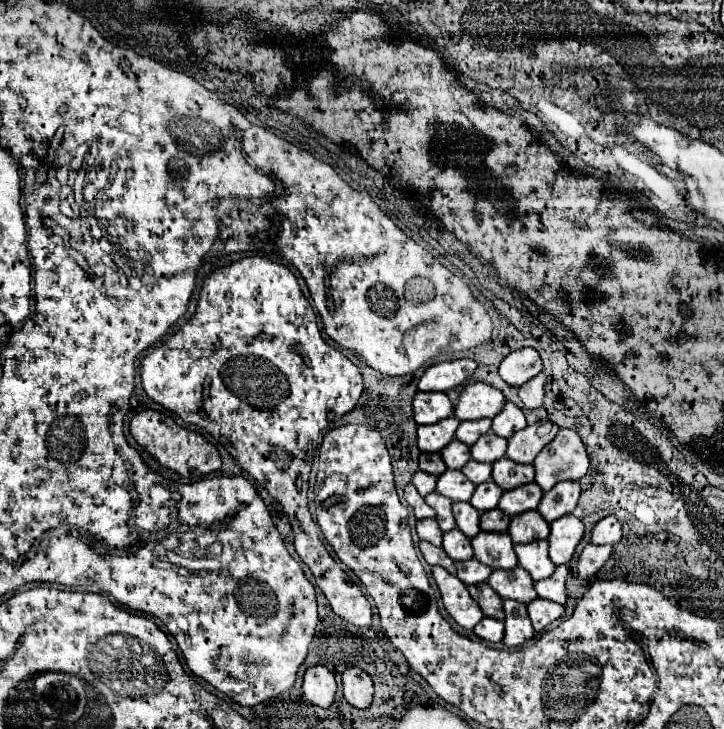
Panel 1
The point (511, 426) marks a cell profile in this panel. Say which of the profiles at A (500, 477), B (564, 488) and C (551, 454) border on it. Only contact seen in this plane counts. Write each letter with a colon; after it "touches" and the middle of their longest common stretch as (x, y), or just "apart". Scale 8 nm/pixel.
A: apart
B: apart
C: apart

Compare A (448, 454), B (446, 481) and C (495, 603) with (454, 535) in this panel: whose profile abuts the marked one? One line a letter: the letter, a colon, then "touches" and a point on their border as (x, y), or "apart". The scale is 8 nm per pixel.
A: apart
B: apart
C: apart

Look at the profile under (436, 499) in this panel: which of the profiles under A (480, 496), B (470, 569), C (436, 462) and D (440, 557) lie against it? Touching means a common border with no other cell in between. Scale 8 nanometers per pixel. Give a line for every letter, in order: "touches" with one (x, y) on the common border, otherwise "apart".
A: apart
B: apart
C: apart
D: apart

